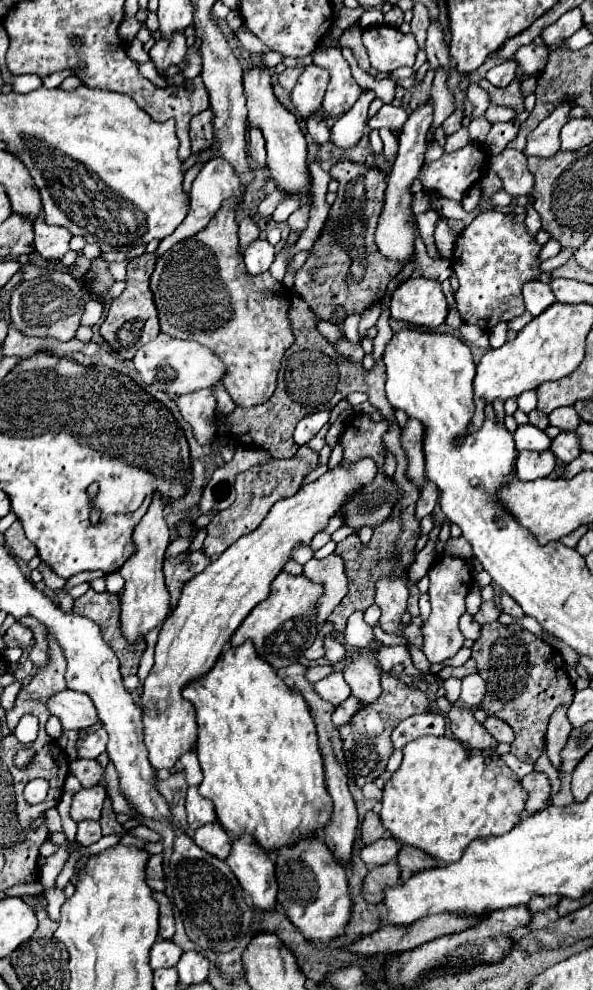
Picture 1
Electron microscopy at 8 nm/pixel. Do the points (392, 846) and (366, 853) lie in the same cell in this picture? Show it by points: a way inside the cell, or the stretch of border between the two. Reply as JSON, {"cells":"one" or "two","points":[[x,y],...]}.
{"cells":"one","points":[[380,852]]}

